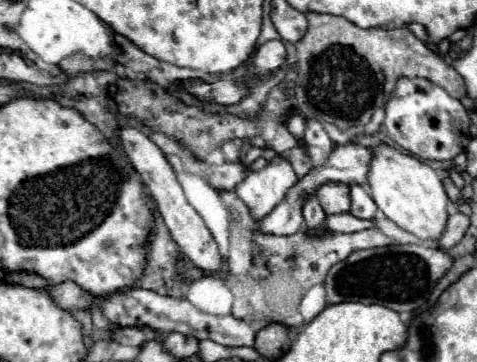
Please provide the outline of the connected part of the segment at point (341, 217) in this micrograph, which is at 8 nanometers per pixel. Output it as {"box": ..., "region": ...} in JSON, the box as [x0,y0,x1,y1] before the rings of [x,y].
{"box":[328,212,376,232],"region":[[[350,212],[344,214],[334,214],[328,218],[328,230],[332,232],[358,232],[358,230],[366,230],[366,228],[374,228],[376,220],[360,220],[356,216],[352,216]]]}

